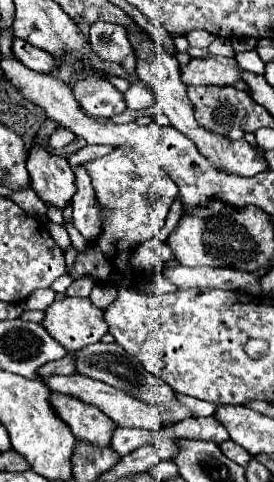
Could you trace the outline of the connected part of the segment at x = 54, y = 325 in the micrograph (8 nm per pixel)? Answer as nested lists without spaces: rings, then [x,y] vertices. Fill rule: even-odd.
[[[65,297],[63,301],[55,301],[45,311],[43,327],[67,351],[79,351],[85,345],[97,343],[107,333],[103,311],[89,299],[81,297]]]

